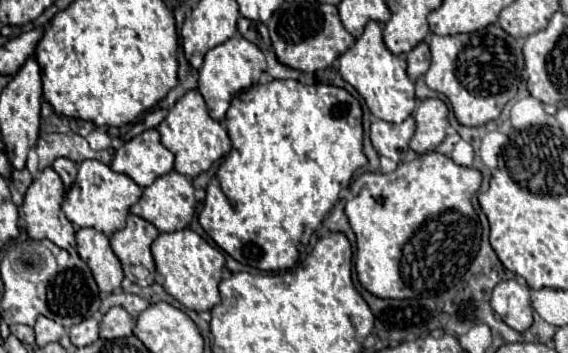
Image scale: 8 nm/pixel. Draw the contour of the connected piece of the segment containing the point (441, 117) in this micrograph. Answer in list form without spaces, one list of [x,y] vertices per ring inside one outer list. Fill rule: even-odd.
[[[424,99],[414,115],[416,133],[410,139],[410,149],[418,155],[434,151],[446,137],[448,107],[440,99]]]

